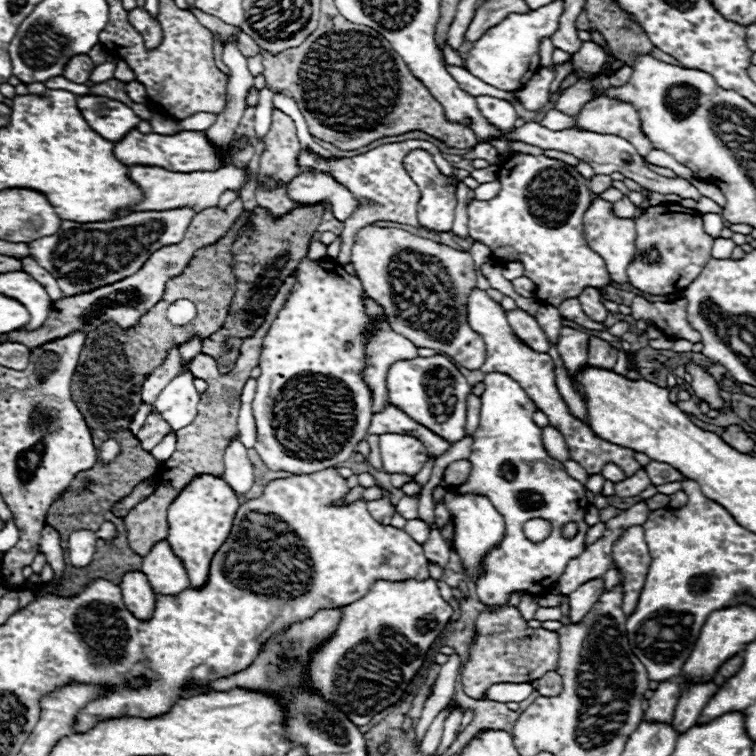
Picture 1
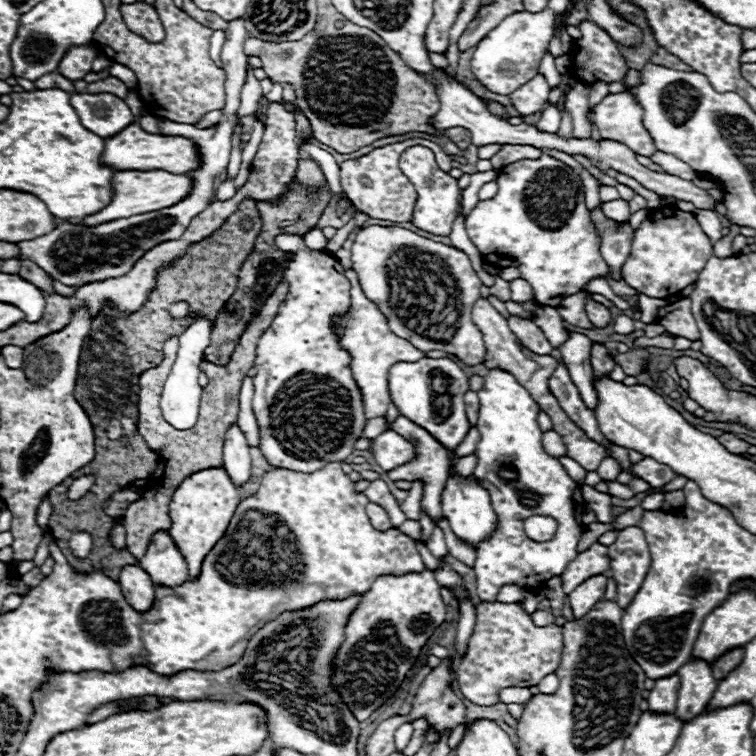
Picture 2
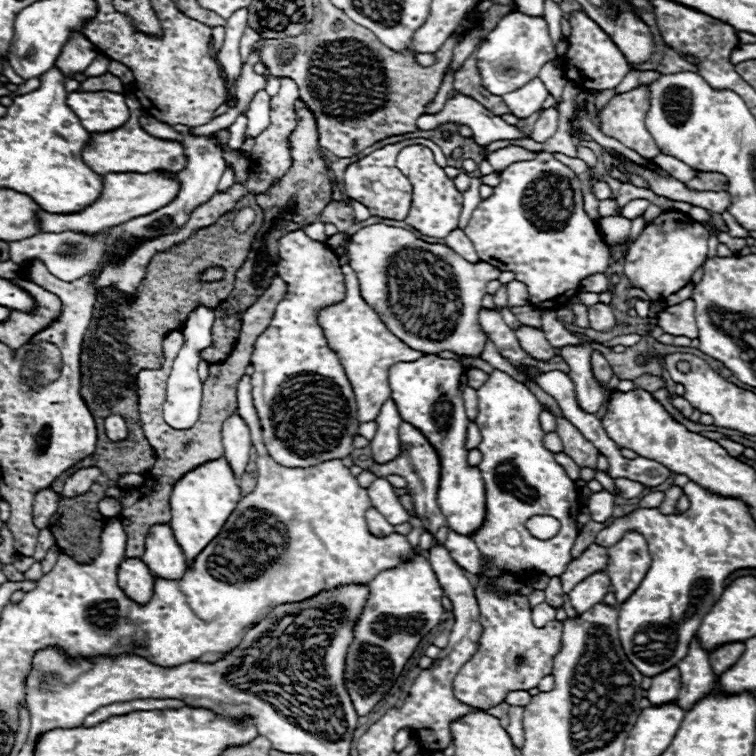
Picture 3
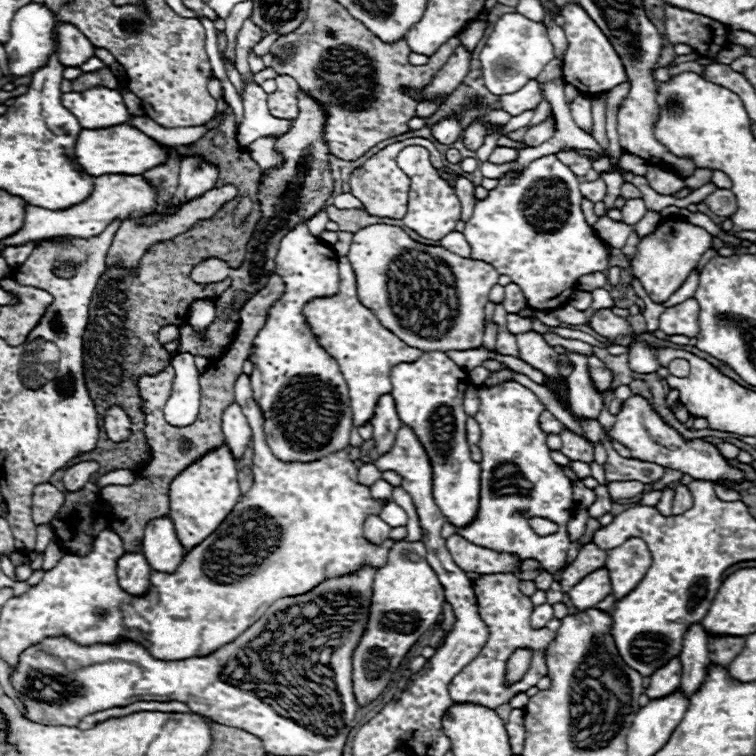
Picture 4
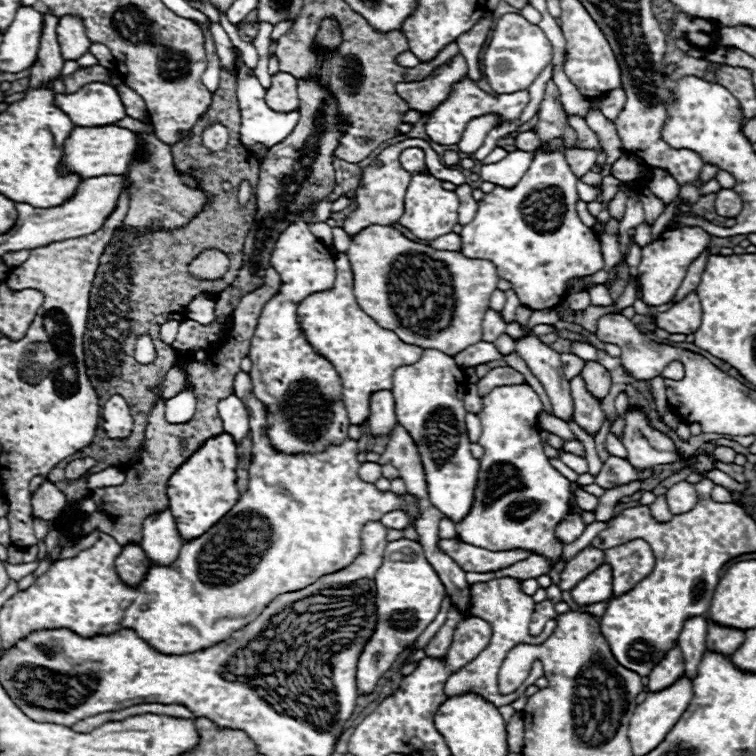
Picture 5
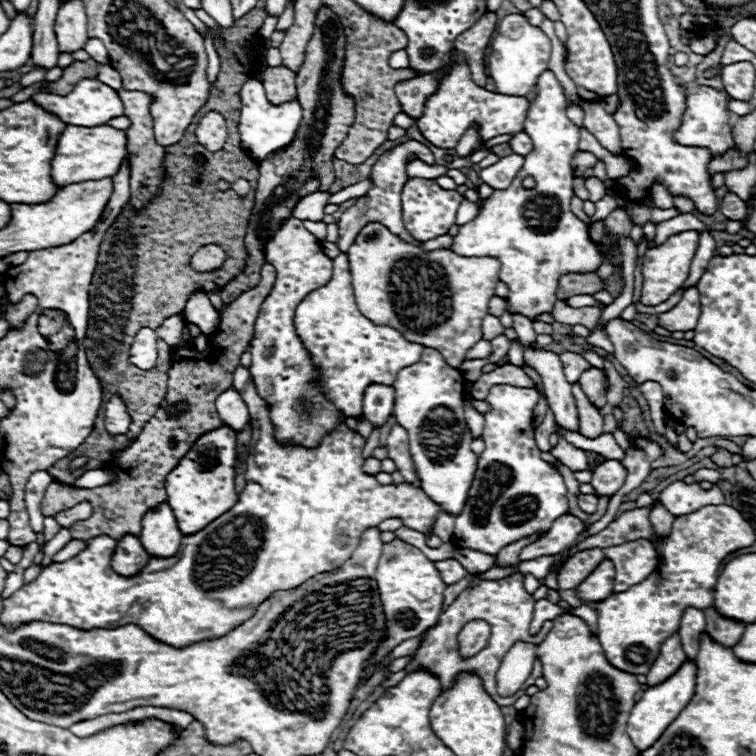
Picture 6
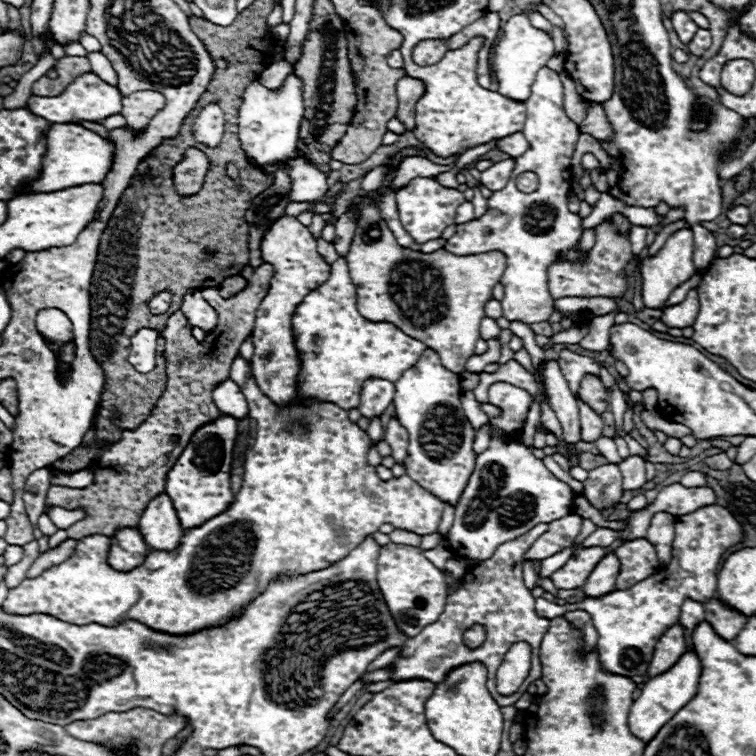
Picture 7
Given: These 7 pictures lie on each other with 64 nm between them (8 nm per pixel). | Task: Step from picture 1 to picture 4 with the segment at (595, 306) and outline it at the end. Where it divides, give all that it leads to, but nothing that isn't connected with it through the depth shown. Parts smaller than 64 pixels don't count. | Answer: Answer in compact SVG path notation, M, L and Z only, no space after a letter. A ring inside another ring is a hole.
M600 308L590 316L590 328L596 330L600 336L606 336L608 340L620 336L620 334L634 334L624 318L618 318L610 308Z

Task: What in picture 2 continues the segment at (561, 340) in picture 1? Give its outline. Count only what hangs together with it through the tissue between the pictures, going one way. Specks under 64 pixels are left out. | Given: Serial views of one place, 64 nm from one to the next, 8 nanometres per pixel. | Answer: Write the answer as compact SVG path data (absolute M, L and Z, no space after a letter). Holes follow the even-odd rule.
M568 332L568 340L558 346L564 364L568 366L572 382L576 382L576 388L580 390L580 396L584 404L592 410L598 402L592 386L592 366L590 366L590 348L592 340L578 332Z

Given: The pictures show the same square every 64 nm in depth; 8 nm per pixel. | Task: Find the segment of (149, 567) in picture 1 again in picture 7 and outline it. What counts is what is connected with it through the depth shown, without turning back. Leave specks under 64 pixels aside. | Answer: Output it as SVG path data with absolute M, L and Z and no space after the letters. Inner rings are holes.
M166 494L154 498L146 506L140 518L140 534L144 542L150 546L150 550L172 552L176 550L176 546L180 546L180 538L184 530L180 526L172 500Z

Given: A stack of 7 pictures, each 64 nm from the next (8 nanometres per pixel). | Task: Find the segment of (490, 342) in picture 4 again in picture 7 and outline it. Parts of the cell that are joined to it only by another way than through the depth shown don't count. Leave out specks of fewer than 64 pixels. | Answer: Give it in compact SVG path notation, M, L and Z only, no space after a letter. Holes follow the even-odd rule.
M482 318L482 322L480 322L480 336L482 338L496 338L498 334L502 332L502 328L496 324L496 320L494 318Z

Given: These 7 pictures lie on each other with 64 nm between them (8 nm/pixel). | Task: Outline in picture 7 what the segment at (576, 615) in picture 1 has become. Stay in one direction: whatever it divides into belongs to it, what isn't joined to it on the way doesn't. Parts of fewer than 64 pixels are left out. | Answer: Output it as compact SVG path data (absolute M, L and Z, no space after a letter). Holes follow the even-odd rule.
M608 554L606 558L602 558L600 564L592 570L592 574L586 578L586 582L582 586L584 596L598 598L598 596L612 592L618 572L620 572L620 562L614 554Z

